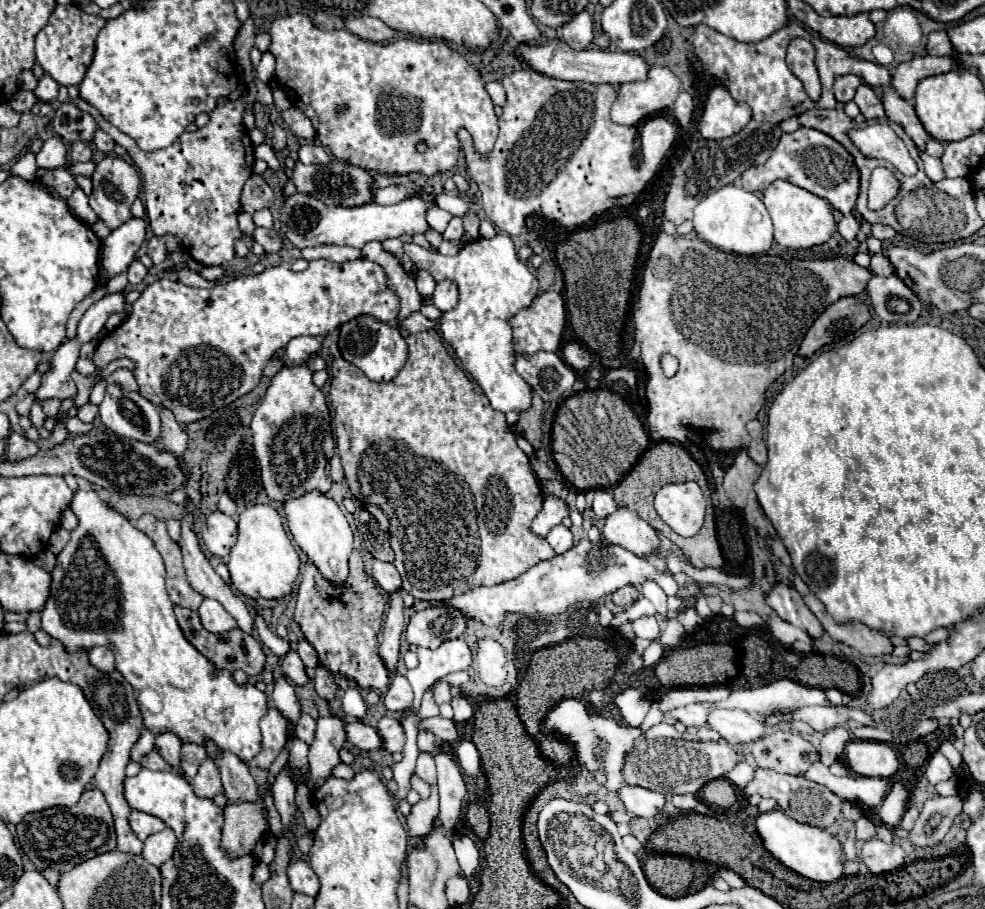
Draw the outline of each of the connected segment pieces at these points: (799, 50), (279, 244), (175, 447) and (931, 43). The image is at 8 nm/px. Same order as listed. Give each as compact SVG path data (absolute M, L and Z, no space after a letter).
M796 37L788 45L786 63L790 71L803 82L812 100L816 100L816 88L821 88L816 65L814 65L814 45L802 37Z
M258 227L252 237L254 237L254 241L258 241L264 247L266 253L278 253L284 247L282 237L278 237L274 229L262 229L262 227Z
M160 407L160 417L162 417L162 439L156 441L156 445L160 445L160 449L164 451L170 451L174 453L176 457L182 457L184 455L184 449L186 449L186 433L182 431L182 427L176 423L176 419L172 419L172 413L164 407Z
M934 31L928 35L928 43L926 43L926 51L930 55L940 55L940 57L946 57L946 55L952 55L954 53L954 47L948 39L948 33L946 31Z

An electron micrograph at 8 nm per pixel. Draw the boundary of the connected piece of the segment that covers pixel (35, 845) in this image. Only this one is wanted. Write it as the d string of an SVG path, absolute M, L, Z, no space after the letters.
M92 789L90 793L82 793L78 805L74 807L50 807L26 815L16 825L16 837L22 851L38 871L54 869L58 873L64 873L86 859L116 849L112 813L108 811L108 803L98 789Z

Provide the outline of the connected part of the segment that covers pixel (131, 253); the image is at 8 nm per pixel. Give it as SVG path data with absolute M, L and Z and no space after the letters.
M130 219L102 241L102 281L110 281L128 269L128 265L136 259L136 251L140 249L144 237L146 223L142 219Z

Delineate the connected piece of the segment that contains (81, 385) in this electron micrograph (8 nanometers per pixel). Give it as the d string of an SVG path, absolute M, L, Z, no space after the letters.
M72 371L72 379L74 379L76 385L78 385L78 395L76 395L76 399L74 399L74 407L80 409L80 407L86 403L86 399L90 397L90 391L92 391L92 387L94 387L94 383L96 383L96 377L84 377L84 375L80 375L78 371Z

